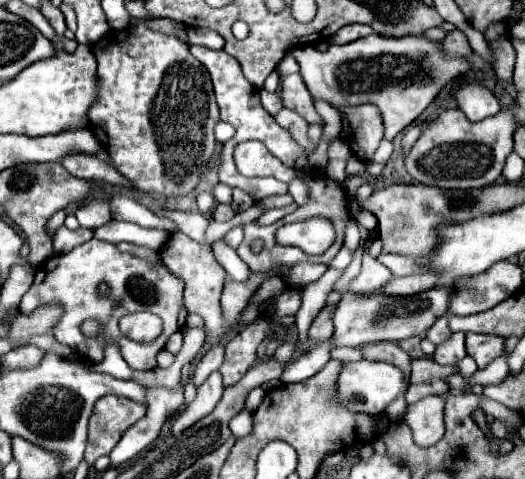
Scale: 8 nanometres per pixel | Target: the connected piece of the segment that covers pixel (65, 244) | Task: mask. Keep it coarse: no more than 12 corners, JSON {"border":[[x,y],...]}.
{"border":[[69,230],[55,234],[55,252],[65,254],[93,238],[91,230]]}

